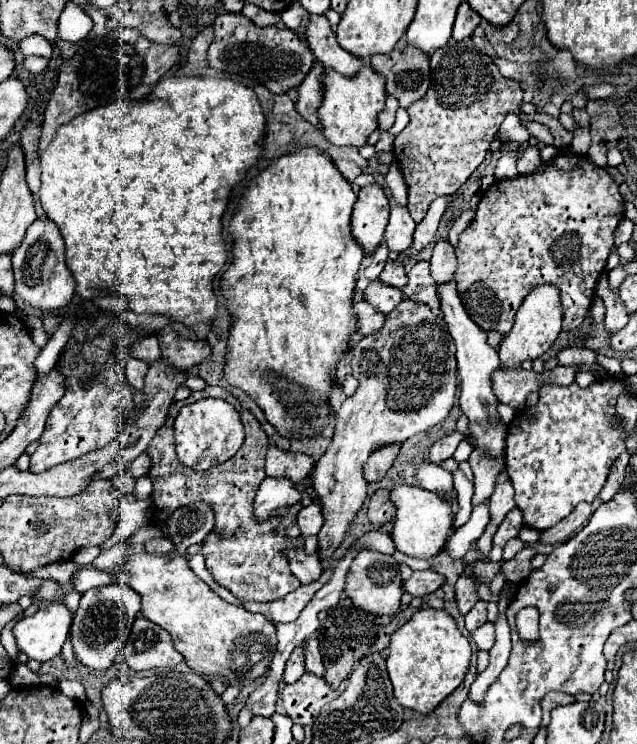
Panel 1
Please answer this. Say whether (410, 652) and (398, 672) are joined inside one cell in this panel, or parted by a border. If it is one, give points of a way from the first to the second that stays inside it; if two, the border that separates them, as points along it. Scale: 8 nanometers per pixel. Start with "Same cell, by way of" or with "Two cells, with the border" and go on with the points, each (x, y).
Same cell, by way of (404, 662)

